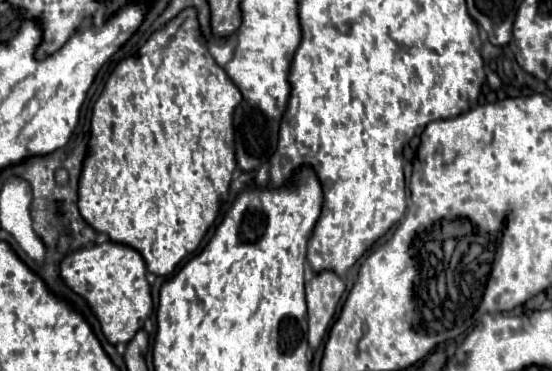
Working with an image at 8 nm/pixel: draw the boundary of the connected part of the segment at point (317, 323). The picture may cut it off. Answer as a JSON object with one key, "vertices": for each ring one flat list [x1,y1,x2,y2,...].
{"vertices":[[321,270,311,276,305,286,309,310,309,344,319,346,333,320,337,302,345,292,345,282,333,270]]}

